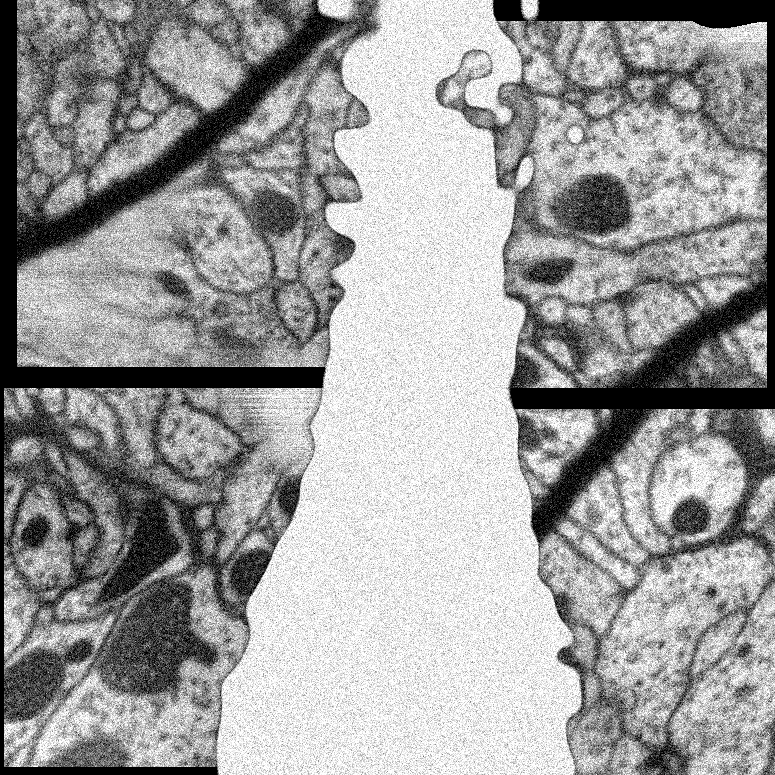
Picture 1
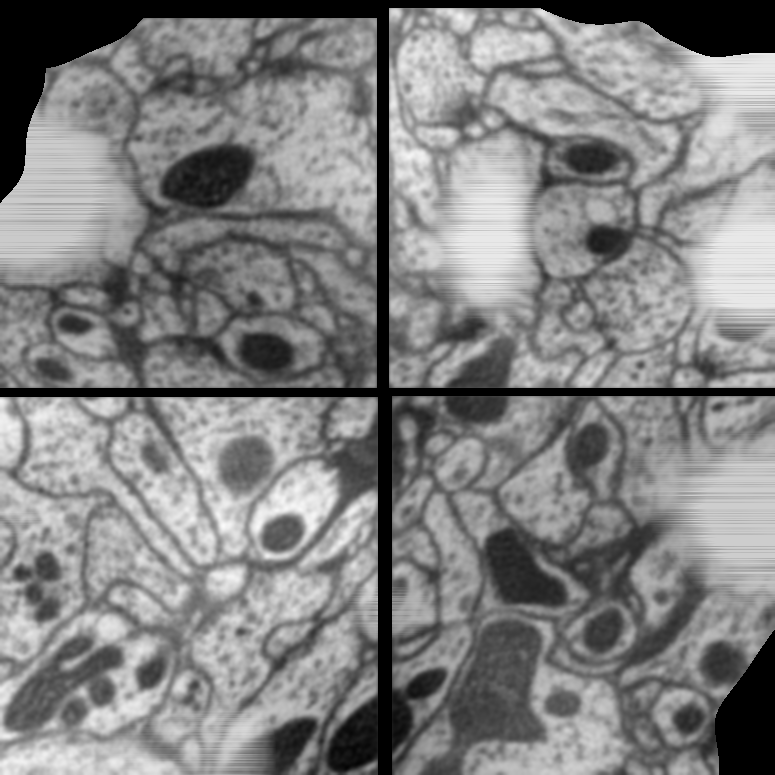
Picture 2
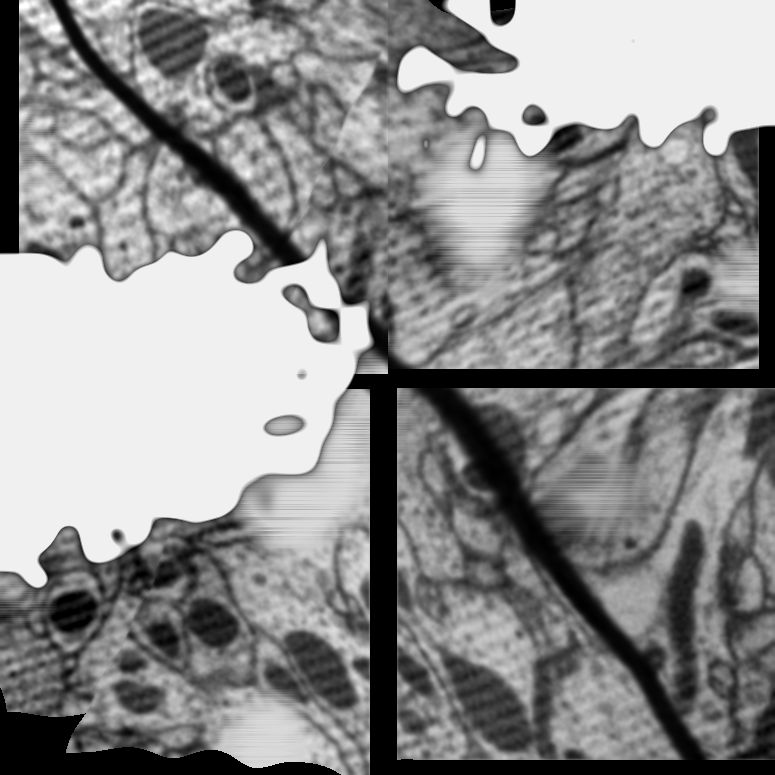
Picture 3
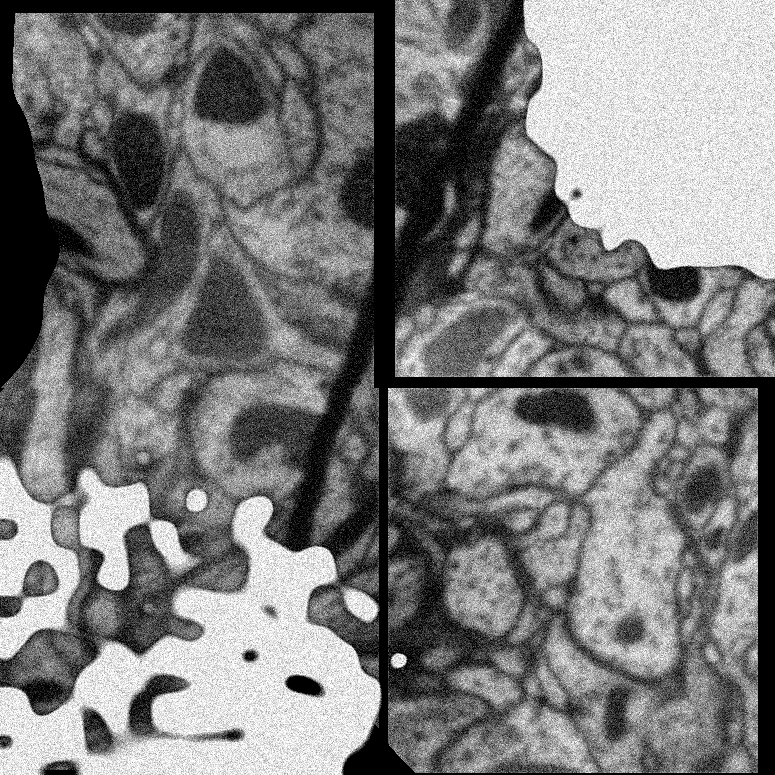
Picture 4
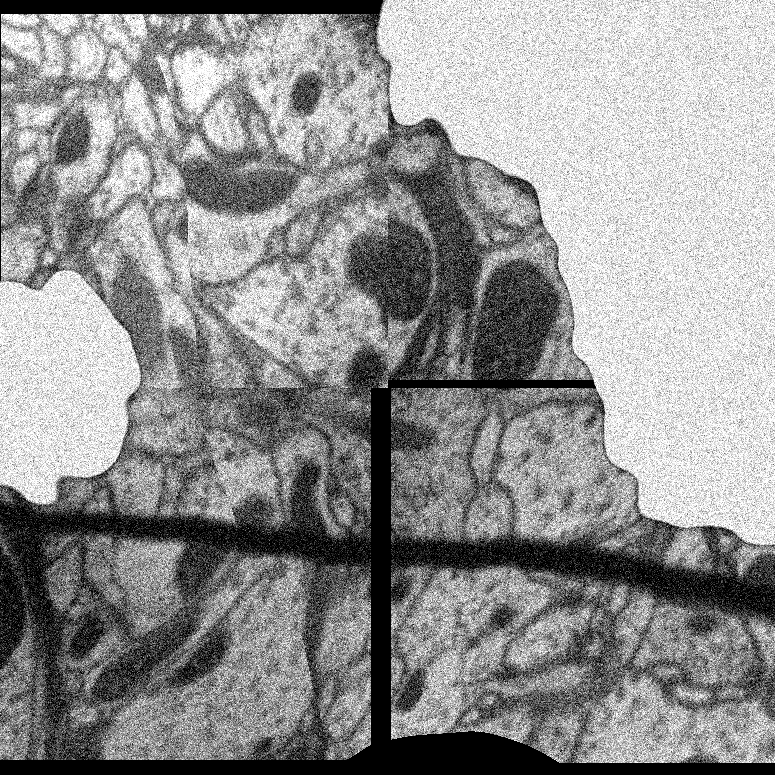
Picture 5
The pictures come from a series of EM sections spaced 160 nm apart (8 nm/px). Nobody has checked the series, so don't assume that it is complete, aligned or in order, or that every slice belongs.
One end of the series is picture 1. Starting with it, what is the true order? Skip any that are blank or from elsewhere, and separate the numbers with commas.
1, 2, 3, 5, 4

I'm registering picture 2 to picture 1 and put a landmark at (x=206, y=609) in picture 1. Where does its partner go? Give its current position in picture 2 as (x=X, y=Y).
(x=552, y=650)

